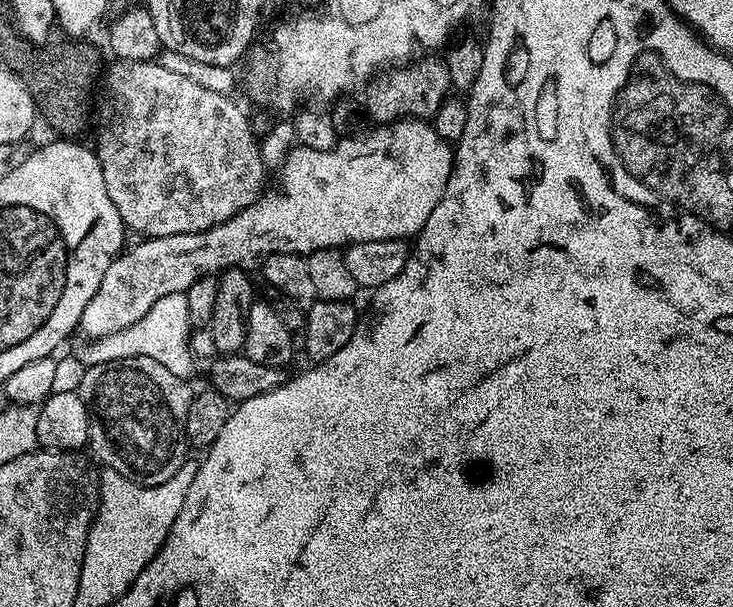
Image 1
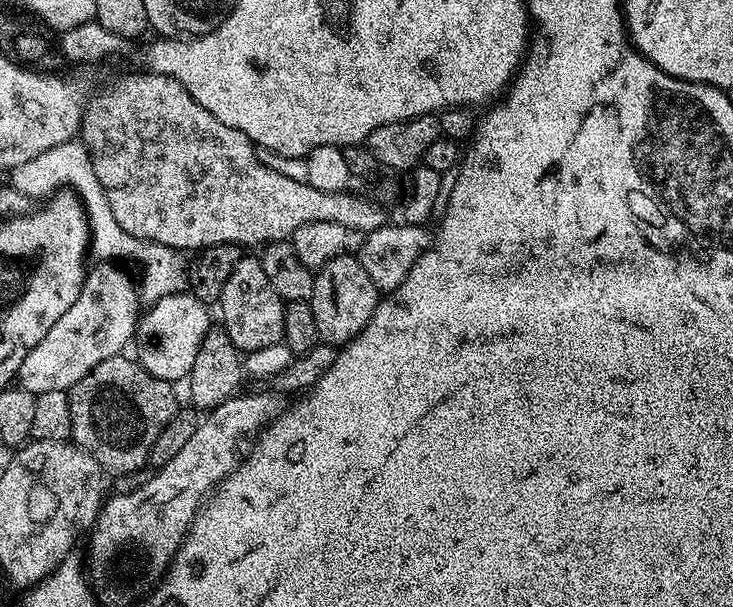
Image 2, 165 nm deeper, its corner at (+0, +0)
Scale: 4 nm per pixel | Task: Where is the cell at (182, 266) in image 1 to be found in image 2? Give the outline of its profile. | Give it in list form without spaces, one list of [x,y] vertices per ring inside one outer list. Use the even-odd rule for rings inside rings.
[[[100,262],[95,266],[97,268],[93,272],[91,269],[85,275],[84,285],[74,306],[70,306],[70,310],[66,310],[66,314],[62,314],[62,318],[58,318],[58,322],[54,322],[54,326],[50,326],[50,334],[46,334],[46,338],[42,338],[42,342],[38,342],[38,346],[34,346],[34,350],[30,350],[30,354],[26,354],[26,362],[22,362],[18,377],[19,387],[32,393],[34,397],[46,394],[50,390],[67,392],[85,374],[94,370],[94,366],[98,366],[98,362],[111,356],[121,355],[125,351],[124,347],[127,346],[128,339],[133,339],[138,317],[142,312],[142,301],[133,277],[131,280],[120,269],[123,267],[116,262]]]

